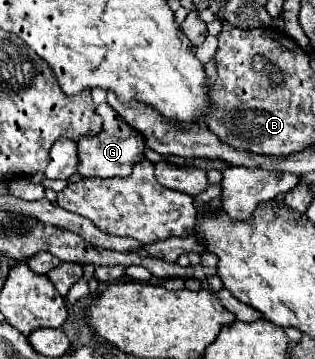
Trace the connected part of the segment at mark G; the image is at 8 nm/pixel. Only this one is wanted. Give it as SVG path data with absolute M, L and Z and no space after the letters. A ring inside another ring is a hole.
M108 103L98 105L96 113L102 117L104 127L102 127L102 133L96 135L96 139L80 139L78 173L82 177L100 177L100 179L128 177L132 173L132 167L140 159L144 159L144 145L140 143L140 139L136 139L136 135L132 135L132 131L128 131L128 127L124 127L124 123L120 123L120 119L116 119L116 111L112 111L112 107Z

